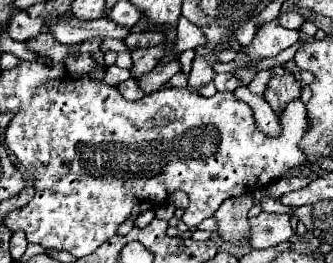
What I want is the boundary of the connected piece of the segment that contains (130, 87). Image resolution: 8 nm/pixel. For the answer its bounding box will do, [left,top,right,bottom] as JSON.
[118,78,146,100]

